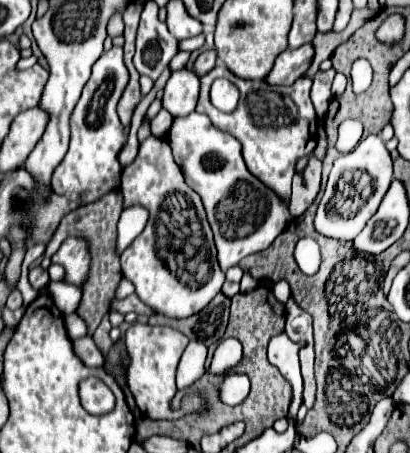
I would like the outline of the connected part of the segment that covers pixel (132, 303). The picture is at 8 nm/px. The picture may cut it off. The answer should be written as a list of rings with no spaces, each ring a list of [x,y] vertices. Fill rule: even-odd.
[[[135,294],[127,296],[125,300],[113,300],[111,304],[111,310],[119,310],[121,314],[127,314],[127,312],[135,312],[135,314],[143,314],[143,316],[155,316],[153,308],[145,306]]]

